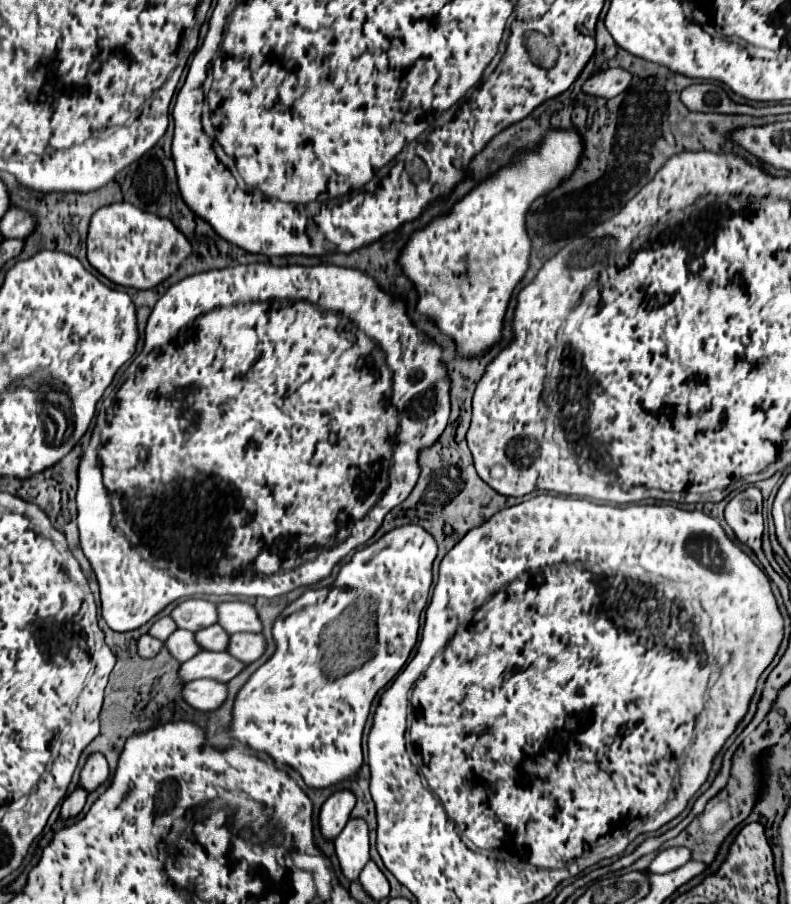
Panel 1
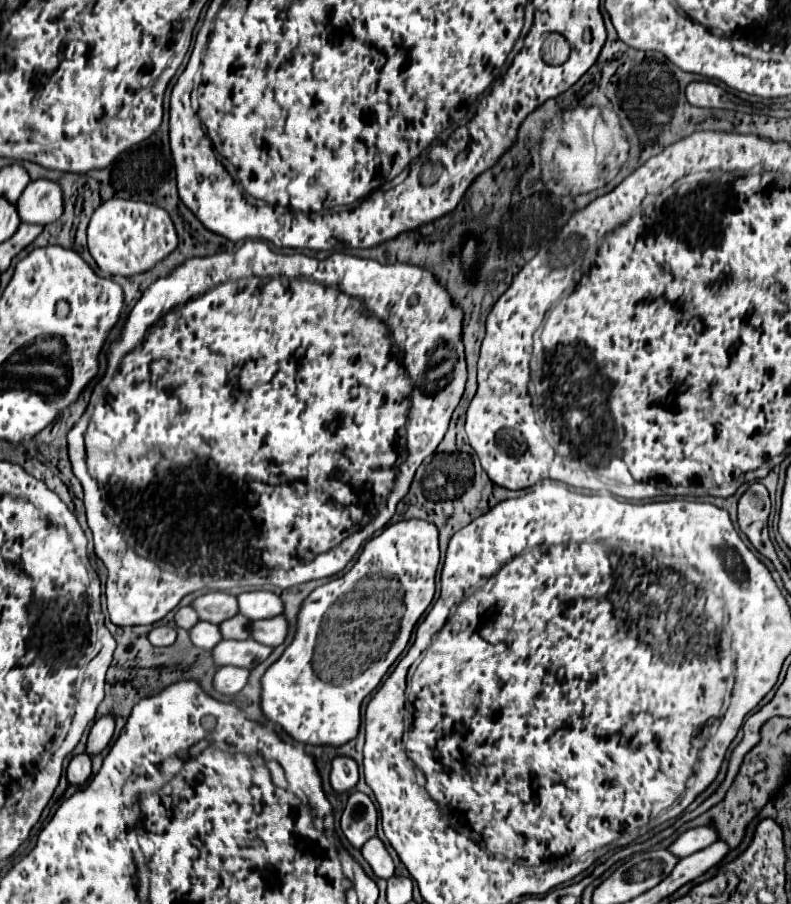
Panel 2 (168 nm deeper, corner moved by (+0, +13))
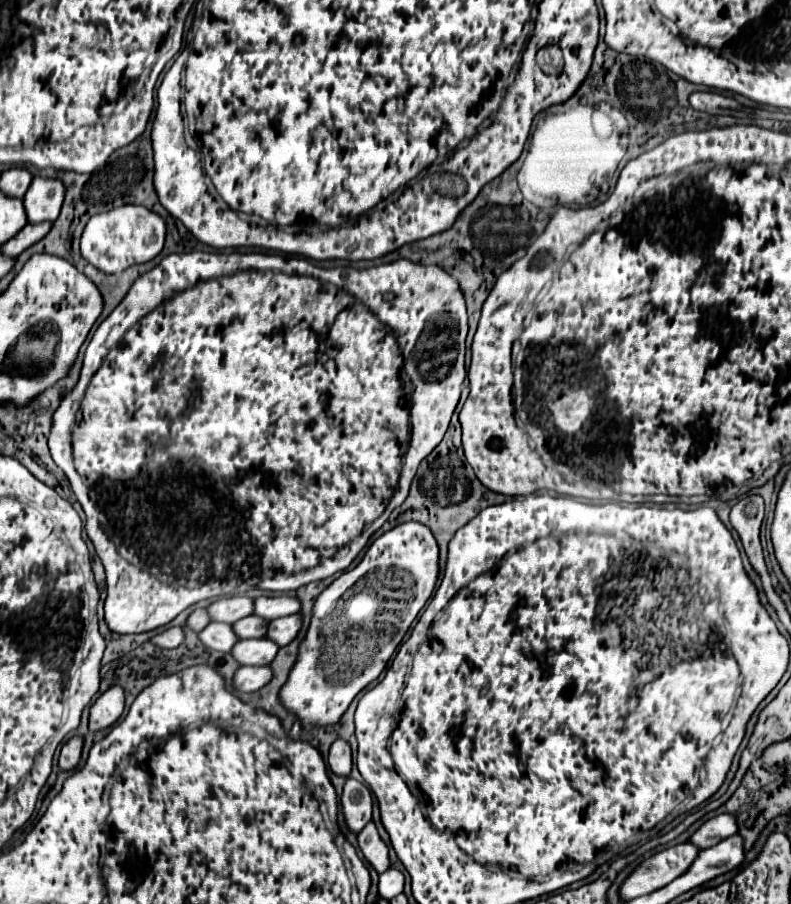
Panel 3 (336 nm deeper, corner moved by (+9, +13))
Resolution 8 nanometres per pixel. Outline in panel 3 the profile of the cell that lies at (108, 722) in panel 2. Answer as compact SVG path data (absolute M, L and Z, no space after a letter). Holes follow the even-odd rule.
M113 685L109 687L93 705L91 705L91 715L89 715L89 731L103 731L111 727L123 713L123 689Z

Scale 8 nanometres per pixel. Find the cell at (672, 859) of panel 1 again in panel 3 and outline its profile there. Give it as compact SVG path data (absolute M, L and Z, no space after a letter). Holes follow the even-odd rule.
M717 815L717 817L705 821L691 835L689 843L699 847L699 849L707 849L707 847L713 847L721 839L725 839L729 835L735 835L735 833L737 833L737 821L733 819L733 815Z

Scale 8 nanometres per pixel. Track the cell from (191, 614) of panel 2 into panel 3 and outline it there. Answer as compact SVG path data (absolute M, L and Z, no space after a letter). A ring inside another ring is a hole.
M195 609L189 617L187 617L187 627L193 629L193 631L201 631L201 627L205 627L209 623L209 617L207 617L207 611L205 609Z

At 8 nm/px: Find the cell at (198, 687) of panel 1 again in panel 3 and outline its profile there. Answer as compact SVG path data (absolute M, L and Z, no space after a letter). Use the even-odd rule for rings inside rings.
M239 667L233 675L233 687L237 691L257 691L271 679L271 669L269 667Z

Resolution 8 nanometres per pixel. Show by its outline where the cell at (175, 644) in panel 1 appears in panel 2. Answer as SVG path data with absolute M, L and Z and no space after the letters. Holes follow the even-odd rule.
M200 621L196 627L192 627L190 631L190 639L196 647L200 649L214 649L220 641L222 641L222 633L220 633L220 627L214 625L214 623L206 623L206 621Z

